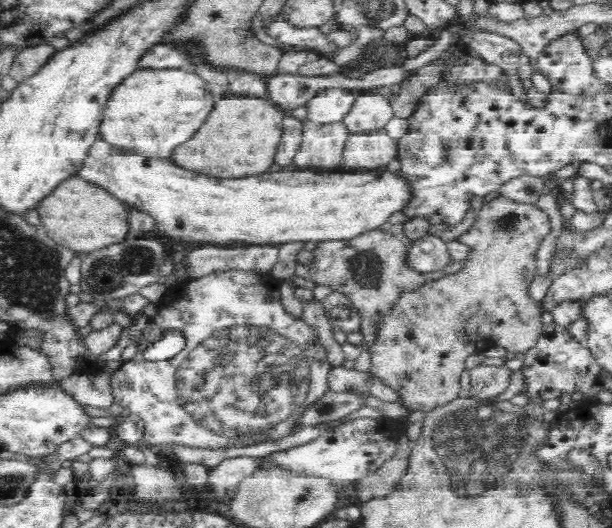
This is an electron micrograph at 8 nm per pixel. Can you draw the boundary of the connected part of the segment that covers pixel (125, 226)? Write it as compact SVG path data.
M70 177L36 209L42 227L56 243L78 253L94 253L124 242L130 235L128 207L103 189Z

